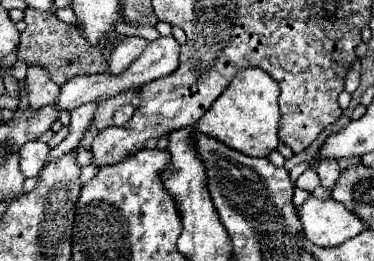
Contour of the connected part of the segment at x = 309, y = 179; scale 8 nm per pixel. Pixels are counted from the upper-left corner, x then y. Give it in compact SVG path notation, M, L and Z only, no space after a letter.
M309 168L307 172L303 172L303 174L297 178L295 186L297 186L297 188L301 188L301 190L307 190L307 192L313 192L313 190L319 186L319 180L317 180L317 172Z

